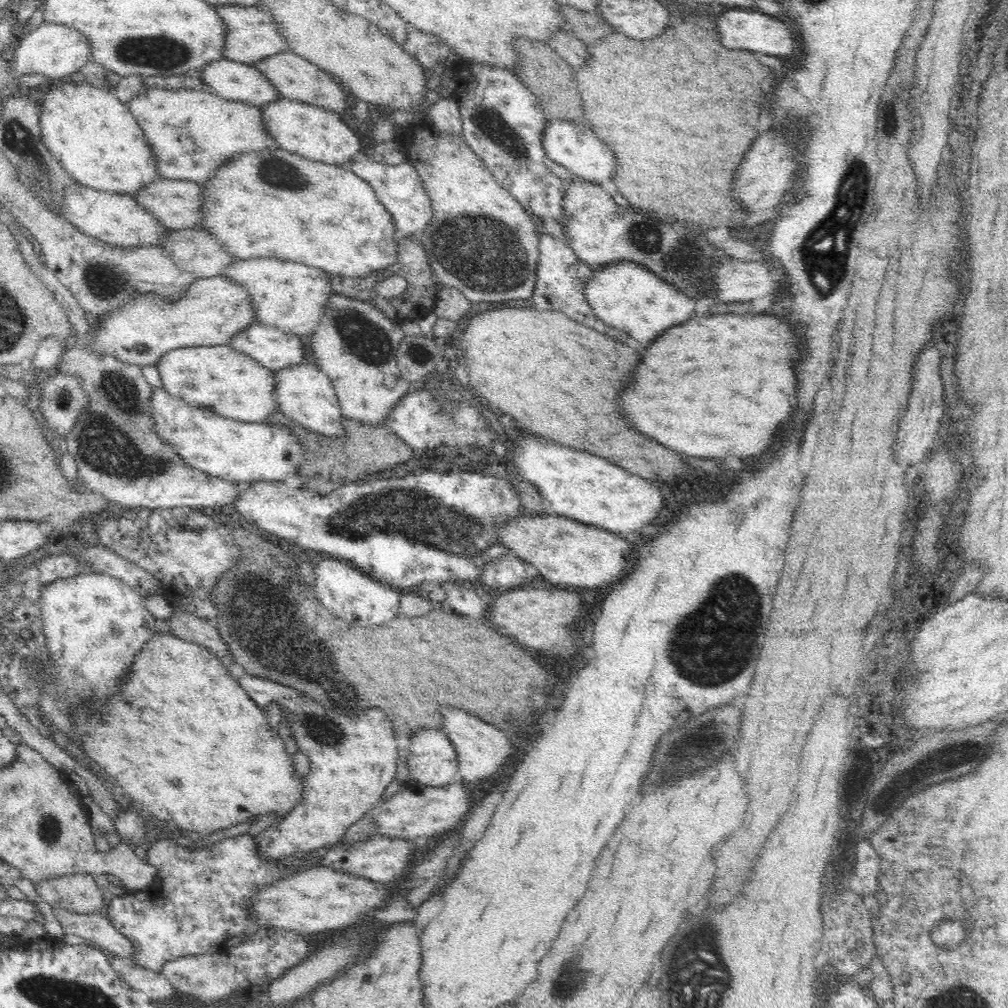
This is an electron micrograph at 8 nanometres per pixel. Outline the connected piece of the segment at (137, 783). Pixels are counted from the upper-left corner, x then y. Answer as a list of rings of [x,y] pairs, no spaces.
[[[155,632],[136,654],[122,690],[108,700],[100,714],[92,708],[80,710],[74,726],[76,734],[82,736],[88,765],[102,766],[134,802],[150,810],[156,818],[207,836],[244,822],[252,814],[276,812],[276,820],[280,820],[280,816],[298,804],[302,778],[294,774],[292,758],[286,754],[278,732],[268,728],[266,718],[265,712],[232,678],[228,667],[208,648],[173,634]]]

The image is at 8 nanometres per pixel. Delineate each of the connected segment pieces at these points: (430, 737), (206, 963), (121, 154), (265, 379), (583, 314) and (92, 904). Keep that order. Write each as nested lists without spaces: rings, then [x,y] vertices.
[[[432,728],[418,729],[409,739],[410,746],[405,752],[410,780],[426,786],[441,787],[460,779],[455,746],[444,732]]]
[[[206,953],[196,956],[180,956],[176,960],[164,962],[164,975],[177,992],[194,996],[200,1004],[214,1002],[232,994],[238,986],[244,984],[234,964],[230,962],[227,954]]]
[[[62,78],[49,82],[50,90],[42,96],[42,106],[39,108],[42,130],[42,143],[58,160],[68,175],[84,186],[98,191],[110,191],[132,195],[145,184],[158,180],[158,163],[152,152],[152,147],[147,145],[144,132],[140,129],[138,121],[134,119],[127,103],[122,103],[113,96],[108,88],[95,87],[90,83],[76,83],[74,80]]]
[[[229,344],[175,348],[163,354],[156,365],[163,388],[193,407],[248,423],[264,423],[279,410],[275,399],[275,371],[234,350]]]
[[[540,232],[537,279],[531,296],[534,308],[542,311],[563,312],[572,320],[593,328],[598,318],[583,295],[583,285],[588,275],[590,275],[590,269],[575,255],[574,250],[566,241]]]
[[[80,873],[54,877],[34,883],[46,904],[78,914],[96,913],[106,907],[103,888],[96,885],[92,874]]]

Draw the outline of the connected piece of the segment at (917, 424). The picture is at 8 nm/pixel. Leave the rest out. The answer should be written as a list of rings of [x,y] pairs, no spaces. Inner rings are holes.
[[[932,340],[928,341],[915,358],[912,369],[912,388],[904,418],[900,421],[894,442],[894,458],[900,464],[916,465],[918,461],[932,448],[938,436],[941,420],[945,411],[944,386],[940,377],[940,351]]]

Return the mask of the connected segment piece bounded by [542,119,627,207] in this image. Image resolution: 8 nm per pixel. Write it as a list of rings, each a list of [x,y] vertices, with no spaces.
[[[548,119],[542,132],[542,146],[547,158],[570,171],[577,179],[600,185],[622,207],[627,206],[625,198],[617,191],[612,176],[616,172],[616,157],[602,140],[598,139],[588,124],[575,124],[571,120]]]

